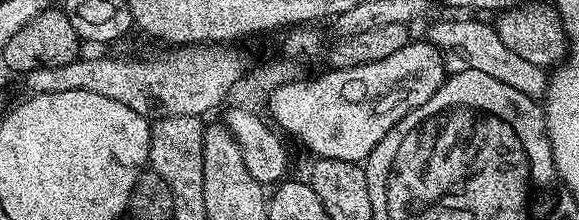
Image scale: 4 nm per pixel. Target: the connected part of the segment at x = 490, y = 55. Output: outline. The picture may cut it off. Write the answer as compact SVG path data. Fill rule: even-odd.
M473 17L459 18L463 19L447 19L444 23L437 24L429 36L429 42L442 51L448 72L489 73L489 77L497 77L497 81L513 85L513 89L517 89L517 93L525 93L525 97L539 101L546 96L549 75L544 68L532 65L530 61L523 60L518 53L513 53L513 49L508 49L491 23L479 23Z

